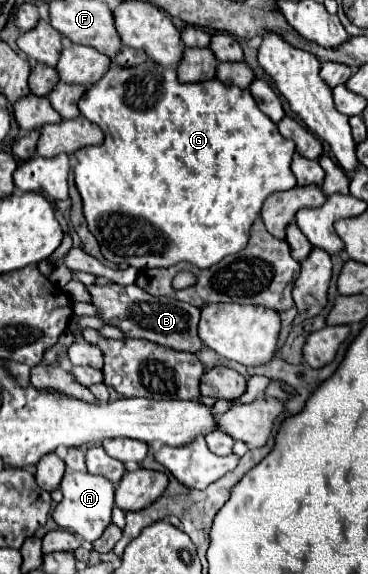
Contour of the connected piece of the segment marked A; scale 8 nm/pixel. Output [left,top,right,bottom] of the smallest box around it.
[51,471,115,543]

